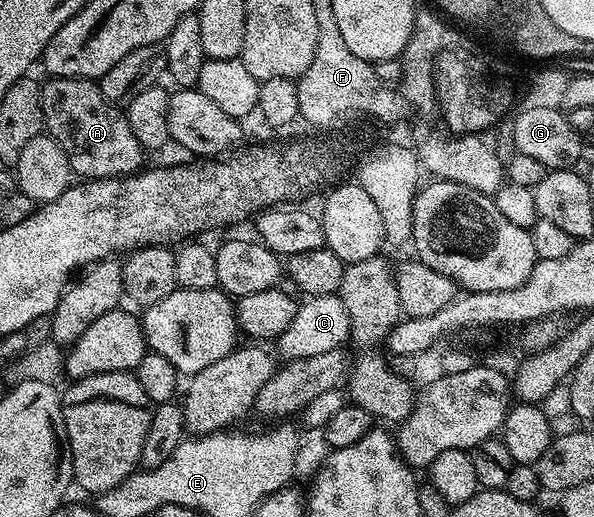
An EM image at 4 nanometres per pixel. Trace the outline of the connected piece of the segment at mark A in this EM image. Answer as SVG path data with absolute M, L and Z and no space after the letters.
M49 77L41 85L44 132L66 153L78 178L98 181L108 177L132 177L147 157L139 139L131 135L131 123L116 104L101 94L100 84L87 77Z

